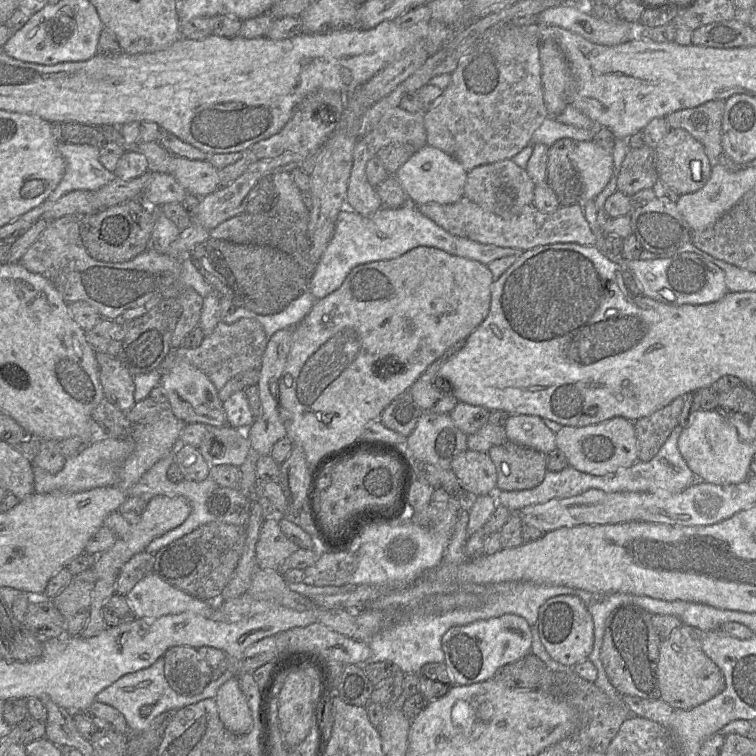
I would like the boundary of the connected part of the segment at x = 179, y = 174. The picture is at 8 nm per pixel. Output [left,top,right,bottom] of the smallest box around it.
[171,156,220,197]

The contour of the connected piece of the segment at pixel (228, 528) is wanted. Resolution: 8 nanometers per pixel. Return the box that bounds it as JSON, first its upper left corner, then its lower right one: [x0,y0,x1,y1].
[153,521,245,603]

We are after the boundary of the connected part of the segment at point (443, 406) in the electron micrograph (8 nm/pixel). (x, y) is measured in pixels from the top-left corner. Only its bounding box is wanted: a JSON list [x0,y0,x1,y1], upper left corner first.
[409,340,466,414]

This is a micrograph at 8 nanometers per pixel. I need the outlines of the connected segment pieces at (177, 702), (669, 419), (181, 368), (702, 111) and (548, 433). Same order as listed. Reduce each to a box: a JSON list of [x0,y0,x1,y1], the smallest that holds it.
[[95,657,232,733],[633,396,686,462],[160,360,227,426],[665,100,725,162],[505,415,557,455]]

